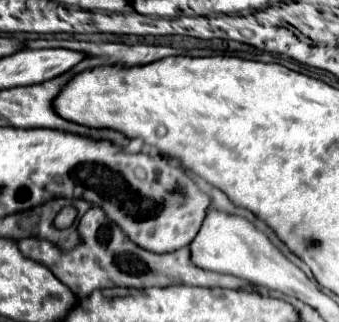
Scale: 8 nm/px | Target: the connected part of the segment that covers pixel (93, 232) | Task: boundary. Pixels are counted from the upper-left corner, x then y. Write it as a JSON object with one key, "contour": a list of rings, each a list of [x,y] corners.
{"contour":[[[91,207],[83,217],[81,217],[81,243],[63,253],[59,251],[53,243],[43,241],[43,239],[21,239],[19,241],[19,251],[27,257],[33,259],[45,267],[51,269],[51,273],[67,285],[75,297],[83,299],[95,289],[107,289],[107,287],[169,287],[169,285],[195,285],[195,287],[223,287],[223,289],[245,289],[249,283],[243,279],[235,279],[231,275],[223,273],[211,273],[195,267],[189,259],[189,251],[179,249],[167,255],[155,255],[151,251],[143,251],[141,247],[135,247],[119,231],[119,227],[107,219],[107,215],[99,207]]]}

